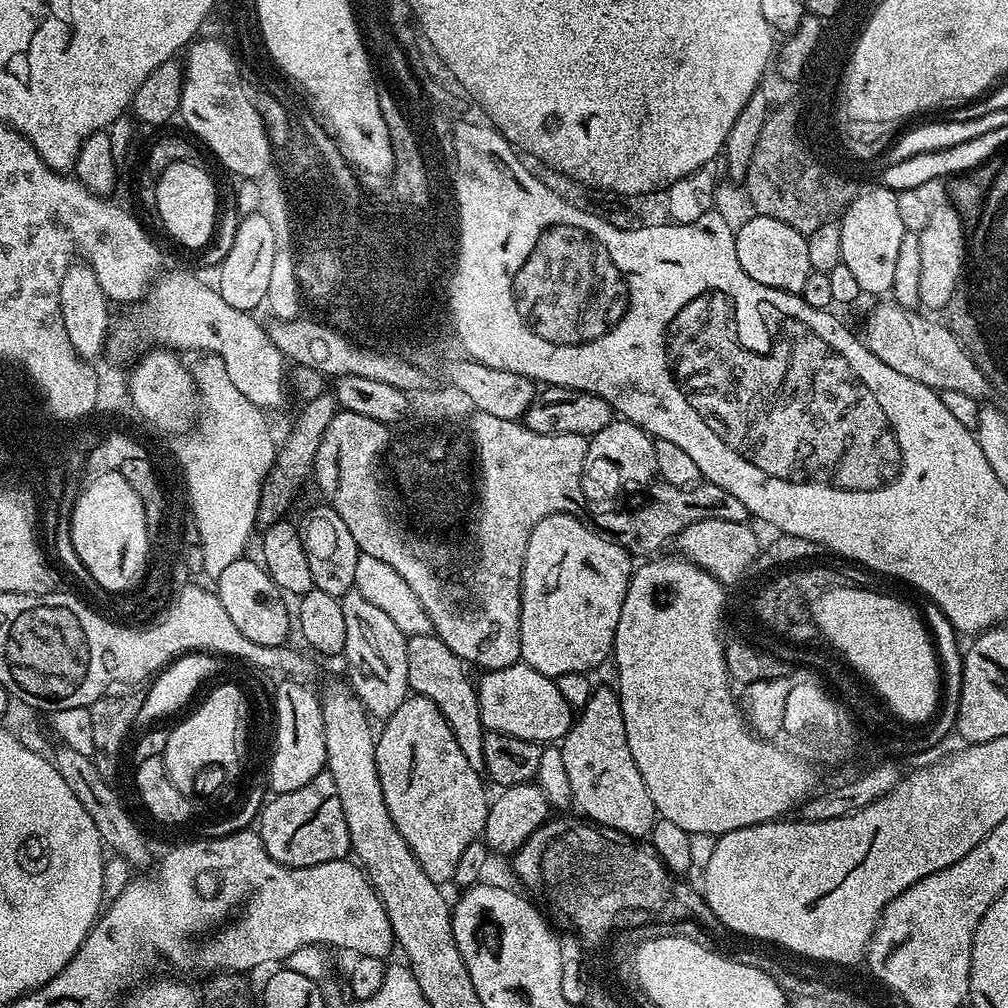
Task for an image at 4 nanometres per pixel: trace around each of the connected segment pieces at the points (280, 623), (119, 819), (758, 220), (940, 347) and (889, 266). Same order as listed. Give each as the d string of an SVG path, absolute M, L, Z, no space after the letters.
M248 559L230 562L230 566L226 566L226 570L215 577L214 591L222 602L222 607L226 609L226 614L230 614L230 622L234 622L234 626L238 626L238 630L242 630L242 634L250 638L250 642L263 648L281 647L287 641L284 639L287 638L288 631L293 631L294 628L290 608L284 605L285 593L272 581L263 563L256 561L255 564Z
M65 746L61 747L60 750L61 752L54 756L58 774L62 774L66 786L70 786L70 790L74 790L74 798L78 798L78 802L82 802L86 814L90 814L90 818L94 818L94 826L98 826L100 839L113 853L128 860L130 865L137 866L137 864L146 863L148 860L148 844L144 841L139 826L132 821L131 814L124 809L119 794L111 788L113 785L104 780L102 774L98 774L92 757L76 753Z
M757 214L734 232L734 239L738 262L742 262L742 270L746 270L754 282L783 292L803 293L806 278L813 271L805 233L794 230L794 226L786 226L786 222L778 222L778 218Z
M895 302L878 305L868 316L868 349L882 358L886 366L898 370L898 374L906 374L906 378L914 378L914 382L922 382L939 393L959 390L962 394L970 394L970 398L983 401L990 381L972 361L971 354L961 346L958 338L954 338L947 326L935 324L919 314L919 311Z
M875 186L869 190L861 191L860 195L850 202L839 217L838 223L841 228L841 260L840 263L847 266L854 274L861 293L872 296L880 296L891 293L894 282L894 266L897 265L898 250L901 249L902 236L905 232L901 215L898 214L897 193L891 188Z

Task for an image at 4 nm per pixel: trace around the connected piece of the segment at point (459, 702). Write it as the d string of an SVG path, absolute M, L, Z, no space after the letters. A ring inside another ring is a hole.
M429 634L427 636L410 636L406 646L406 678L408 687L415 695L430 698L438 710L442 710L442 718L454 730L454 738L458 742L458 750L466 754L466 762L474 766L474 770L483 773L483 740L486 733L482 714L480 713L480 703L476 697L476 688L468 681L469 669L463 660L442 642L439 636Z

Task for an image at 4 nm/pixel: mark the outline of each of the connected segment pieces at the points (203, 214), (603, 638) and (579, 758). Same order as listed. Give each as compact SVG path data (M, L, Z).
M178 162L156 177L159 223L184 248L203 249L213 239L218 223L218 185L199 163Z
M554 514L542 518L538 526L530 534L530 542L526 546L526 558L524 559L524 573L520 579L520 660L529 664L534 670L538 670L544 676L564 676L571 672L588 672L596 668L604 659L611 657L616 643L616 627L618 618L622 614L622 602L632 583L632 573L634 571L633 557L629 549L623 544L617 544L615 540L607 535L599 536L592 528L587 528L585 521L578 516L568 516L567 514Z
M593 687L590 702L579 709L572 721L572 729L564 735L559 745L562 750L562 762L566 766L566 775L570 777L573 805L581 808L583 815L593 824L602 828L613 828L633 838L644 838L651 833L652 825L658 819L654 802L650 798L650 790L646 790L646 782L642 782L642 774L630 754L630 742L626 742L626 722L622 718L622 706L617 689Z

